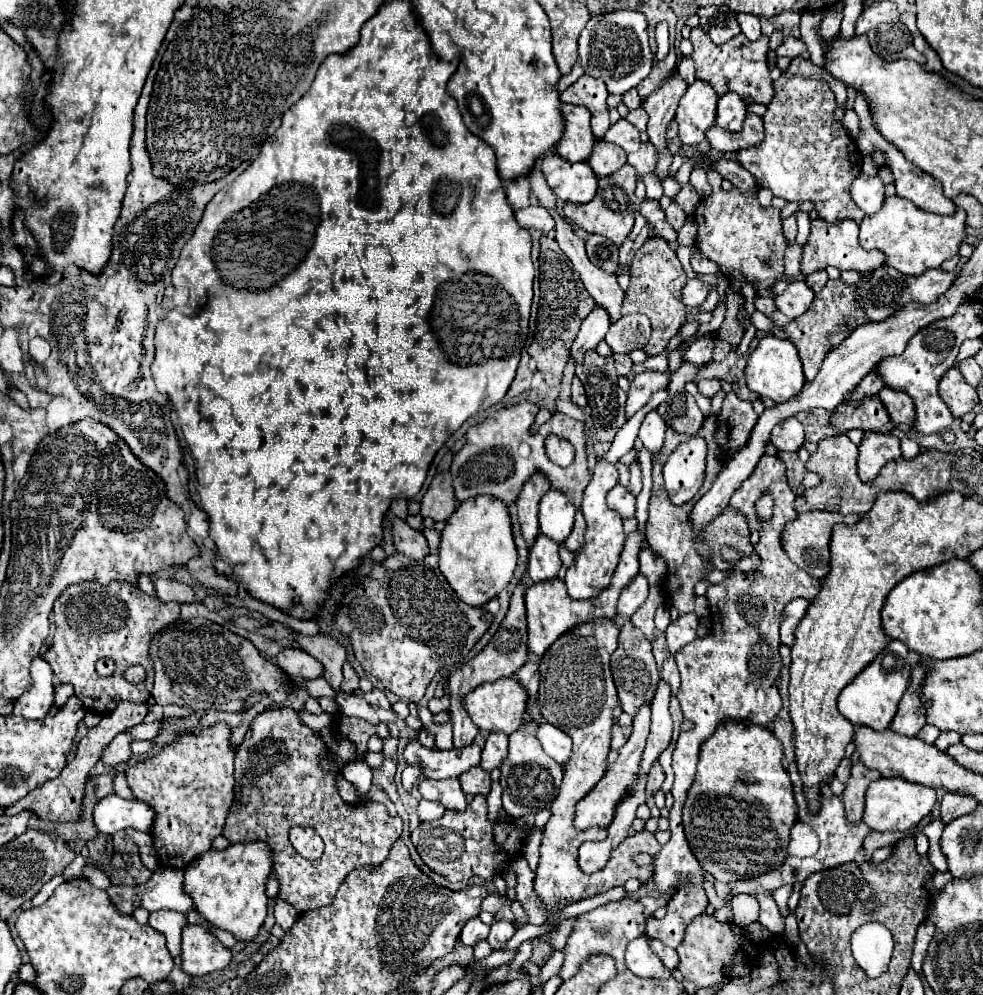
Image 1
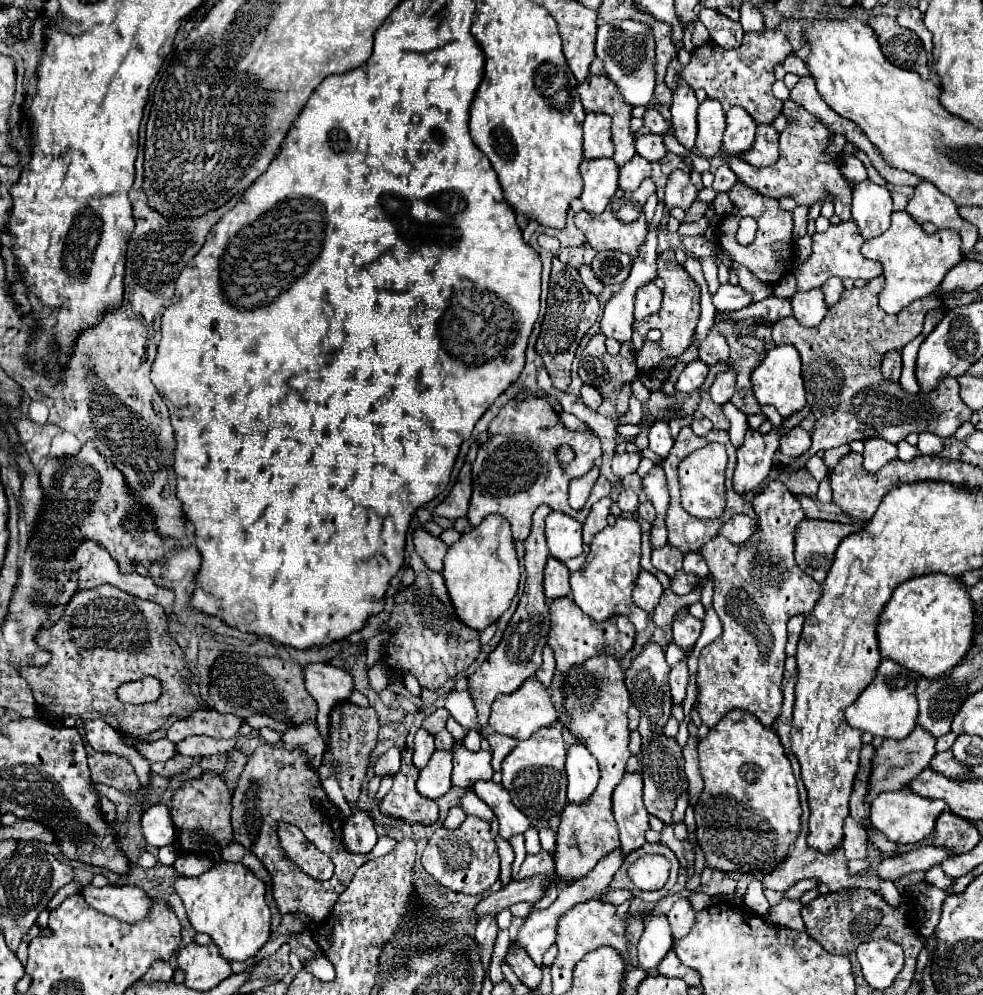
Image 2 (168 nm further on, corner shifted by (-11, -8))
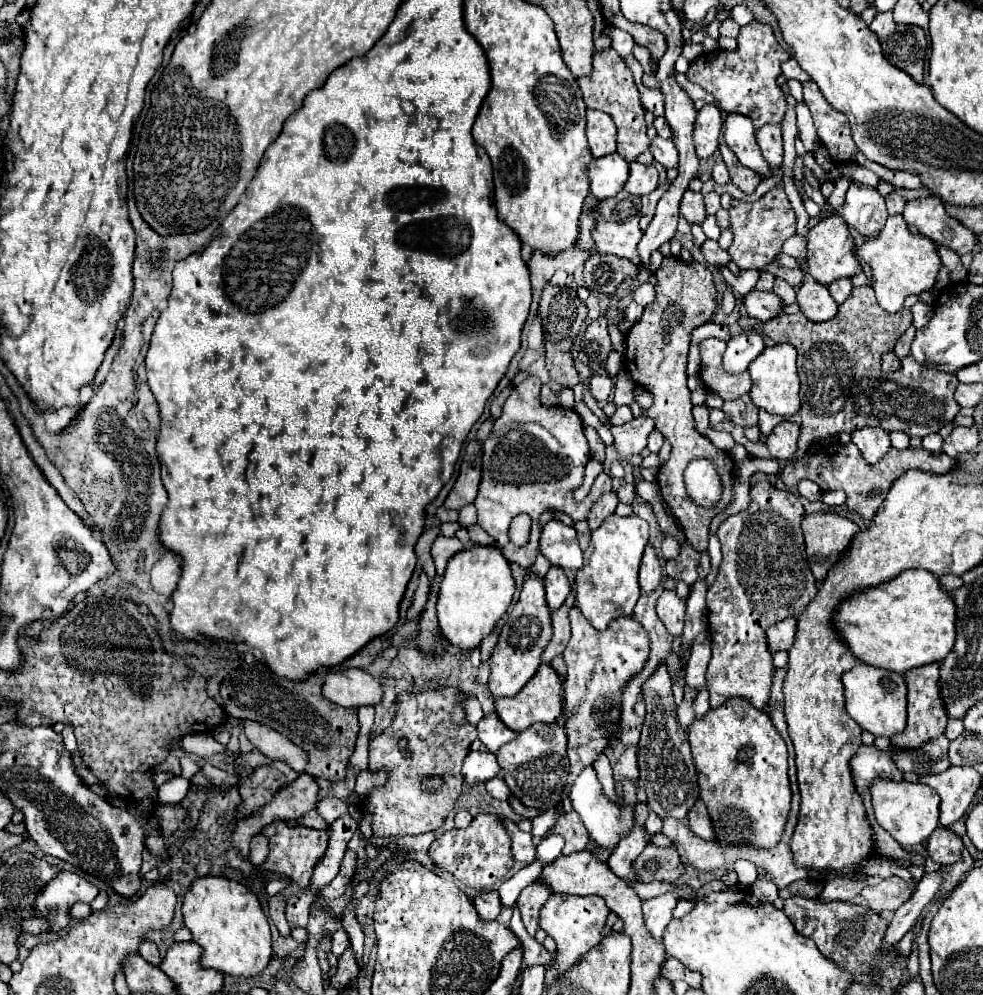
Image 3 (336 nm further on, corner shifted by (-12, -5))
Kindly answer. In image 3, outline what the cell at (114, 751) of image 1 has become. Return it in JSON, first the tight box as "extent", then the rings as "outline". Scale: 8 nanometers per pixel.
{"extent":[180,734,226,758],"outline":[[[204,734],[184,736],[184,740],[180,740],[180,748],[186,754],[194,754],[198,758],[210,758],[214,754],[226,752],[226,746],[218,744],[216,740],[212,740],[212,736],[204,736]]]}

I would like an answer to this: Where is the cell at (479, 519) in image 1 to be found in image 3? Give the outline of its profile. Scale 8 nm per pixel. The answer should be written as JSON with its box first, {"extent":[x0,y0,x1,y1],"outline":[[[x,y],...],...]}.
{"extent":[438,546,514,652],"outline":[[[472,546],[470,550],[458,552],[446,568],[446,574],[438,590],[438,624],[444,638],[470,652],[480,646],[480,642],[494,630],[496,622],[502,618],[514,596],[514,578],[510,564],[504,560],[500,548],[496,546]]]}

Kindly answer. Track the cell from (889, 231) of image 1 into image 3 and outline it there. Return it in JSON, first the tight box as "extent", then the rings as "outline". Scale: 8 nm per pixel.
{"extent":[856,214,942,314],"outline":[[[900,214],[888,216],[884,228],[880,230],[878,238],[868,238],[858,250],[856,256],[872,268],[872,288],[876,292],[876,300],[880,308],[894,314],[902,308],[906,296],[920,294],[930,290],[936,282],[938,270],[942,268],[940,256],[936,252],[936,244],[926,236],[914,236],[908,230],[908,224]]]}

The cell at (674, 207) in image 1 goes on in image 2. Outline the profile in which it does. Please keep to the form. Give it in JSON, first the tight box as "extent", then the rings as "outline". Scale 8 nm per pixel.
{"extent":[685,201,707,223],"outline":[[[695,201],[695,203],[685,211],[685,221],[691,223],[691,221],[701,219],[703,213],[705,213],[705,209],[707,209],[707,203],[703,203],[703,201]]]}

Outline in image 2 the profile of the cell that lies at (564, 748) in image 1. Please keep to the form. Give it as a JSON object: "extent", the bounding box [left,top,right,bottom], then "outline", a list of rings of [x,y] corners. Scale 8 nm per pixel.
{"extent":[565,741,599,803],"outline":[[[579,741],[569,745],[565,769],[569,777],[567,799],[569,803],[583,803],[595,791],[599,783],[599,767],[595,757],[587,751],[587,747]]]}

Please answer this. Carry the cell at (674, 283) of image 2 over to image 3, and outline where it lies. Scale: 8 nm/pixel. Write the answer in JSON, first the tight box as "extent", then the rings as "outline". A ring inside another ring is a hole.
{"extent":[624,258,734,552],"outline":[[[664,258],[654,276],[658,280],[658,284],[654,286],[656,300],[644,308],[642,318],[628,332],[624,366],[628,366],[632,380],[654,396],[654,402],[648,408],[648,418],[656,422],[656,430],[662,432],[662,436],[672,446],[670,460],[658,470],[658,486],[660,486],[662,498],[666,506],[672,510],[672,514],[678,518],[688,542],[698,552],[706,552],[710,520],[720,510],[725,509],[732,498],[734,460],[728,452],[718,450],[706,436],[702,436],[694,428],[690,390],[686,386],[686,358],[688,358],[688,348],[690,348],[694,328],[708,322],[716,312],[716,288],[714,288],[712,272],[708,270],[708,266],[700,262],[686,264],[676,258]],[[696,458],[710,460],[718,470],[718,476],[722,480],[722,496],[716,508],[714,506],[702,508],[694,504],[686,492],[684,468],[688,466],[688,462]]]}

